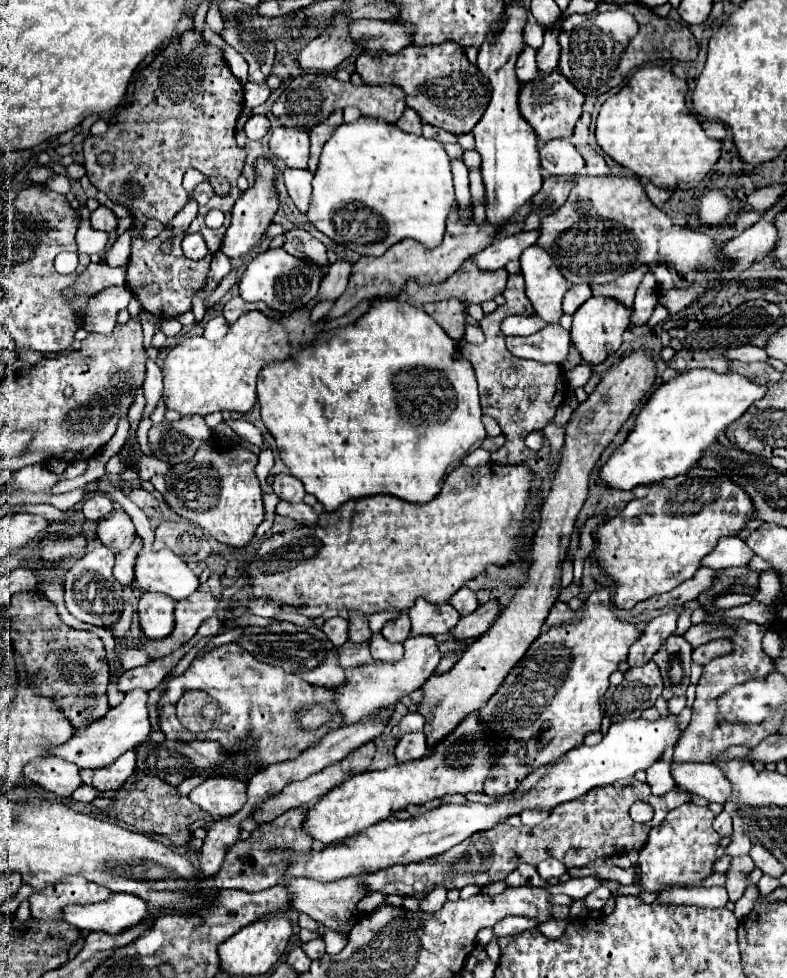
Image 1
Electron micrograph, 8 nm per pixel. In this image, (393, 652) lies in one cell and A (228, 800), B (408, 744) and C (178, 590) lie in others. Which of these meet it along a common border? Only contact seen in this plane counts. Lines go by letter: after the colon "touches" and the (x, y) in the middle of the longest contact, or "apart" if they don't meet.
A: apart
B: apart
C: apart

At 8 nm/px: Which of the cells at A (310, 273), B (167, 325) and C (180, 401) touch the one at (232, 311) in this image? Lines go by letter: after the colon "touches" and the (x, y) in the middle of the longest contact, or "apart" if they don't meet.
A: touches (257, 301)
B: apart
C: touches (251, 311)

